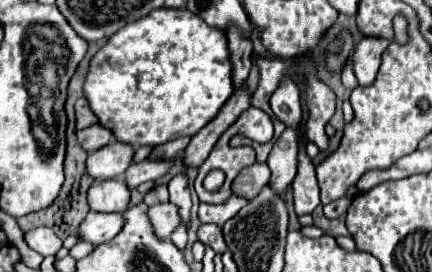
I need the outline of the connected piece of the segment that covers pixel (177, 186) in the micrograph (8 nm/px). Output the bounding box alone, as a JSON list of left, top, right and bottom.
[169,175,191,227]

